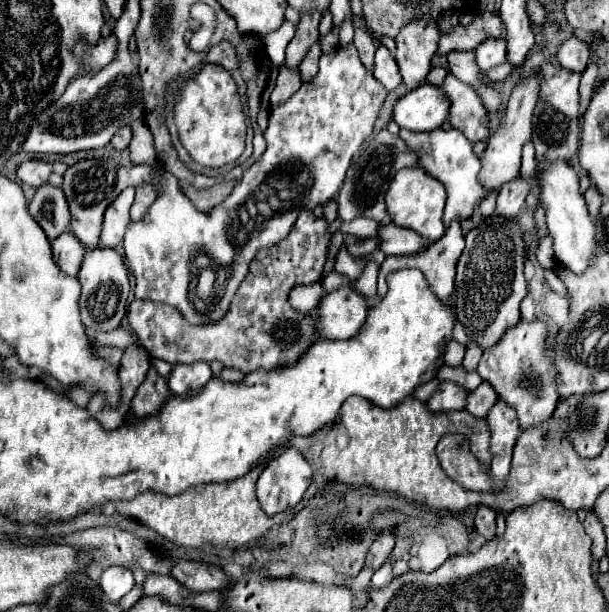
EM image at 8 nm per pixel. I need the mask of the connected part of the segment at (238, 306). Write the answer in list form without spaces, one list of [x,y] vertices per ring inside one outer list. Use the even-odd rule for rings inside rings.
[[[302,209],[286,239],[256,253],[246,279],[234,295],[230,311],[218,323],[194,327],[170,305],[134,299],[126,309],[128,325],[152,359],[162,359],[170,365],[220,361],[226,369],[238,369],[244,375],[258,369],[274,371],[294,365],[318,341],[318,317],[316,313],[304,315],[292,309],[288,295],[298,283],[316,283],[322,279],[330,239],[328,221]]]

